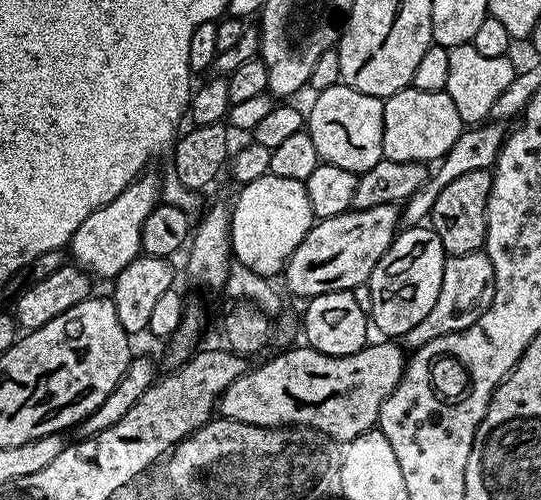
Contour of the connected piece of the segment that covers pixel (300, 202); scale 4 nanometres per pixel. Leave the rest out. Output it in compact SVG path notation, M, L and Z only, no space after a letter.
M268 173L257 177L257 181L242 184L238 190L235 207L233 203L230 208L232 256L248 266L253 273L266 277L278 276L293 249L301 245L305 233L309 233L316 222L309 205L307 184Z

